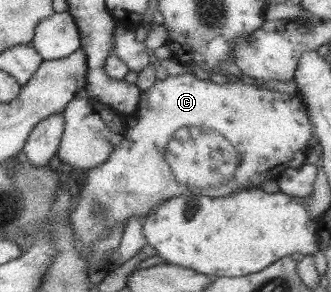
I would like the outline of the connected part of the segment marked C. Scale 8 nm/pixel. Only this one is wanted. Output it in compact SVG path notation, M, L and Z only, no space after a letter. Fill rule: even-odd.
M190 71L178 76L168 75L164 80L157 79L148 90L141 91L133 118L136 123L129 126L109 160L86 171L86 186L82 188L80 200L70 216L76 250L87 262L91 260L92 245L108 237L111 225L127 223L130 217L142 220L166 199L180 196L186 191L198 192L202 188L213 187L214 196L224 197L259 188L264 180L277 178L283 170L298 168L306 160L306 151L313 136L313 124L299 92L289 95L268 90L246 78L218 84L210 79L198 79ZM96 205L106 211L106 216L92 214Z

